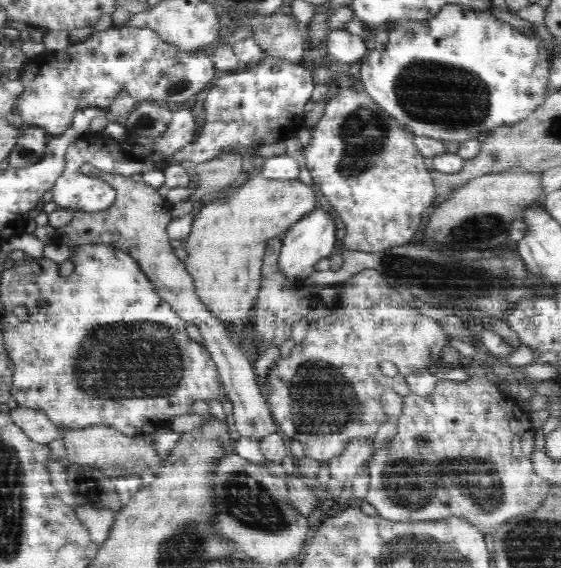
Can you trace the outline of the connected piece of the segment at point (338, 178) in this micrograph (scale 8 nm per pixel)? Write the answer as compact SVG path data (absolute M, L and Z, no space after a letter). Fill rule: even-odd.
M340 85L335 91L335 96L327 99L323 116L319 121L311 127L312 138L304 148L306 167L309 169L314 183L319 187L323 195L329 200L331 207L336 210L339 217L345 223L346 236L342 239L344 249L361 251L367 253L375 253L410 242L410 239L417 233L419 224L423 221L423 213L427 211L427 207L431 207L433 199L435 199L435 186L433 185L430 170L424 165L424 156L419 154L413 143L413 134L403 128L395 118L387 114L383 108L379 107L373 99L364 91L353 91L349 85Z

